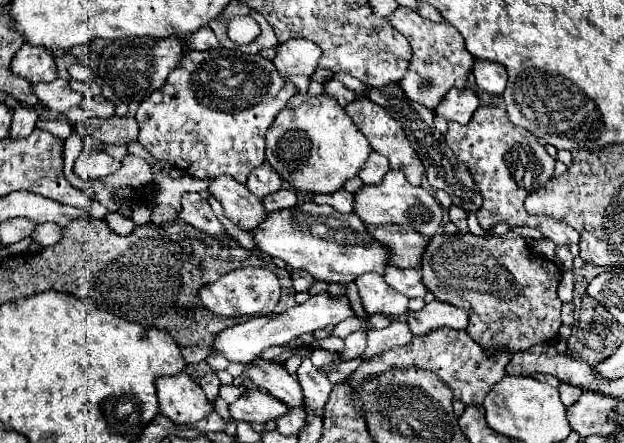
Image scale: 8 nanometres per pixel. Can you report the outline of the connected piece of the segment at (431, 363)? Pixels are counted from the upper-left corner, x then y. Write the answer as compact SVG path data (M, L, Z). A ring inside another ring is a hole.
M438 327L438 331L432 331L430 335L422 335L422 337L416 335L412 339L412 343L406 347L396 347L396 349L390 349L390 351L378 355L378 357L364 359L360 363L360 367L350 375L350 379L352 379L352 383L358 385L364 379L368 379L372 375L380 375L392 367L398 367L398 369L420 367L420 369L434 371L442 381L446 381L452 387L454 397L460 399L464 405L482 405L490 387L506 375L504 367L508 361L510 361L510 351L498 351L498 355L486 355L486 351L482 347L478 347L468 337L466 331Z

